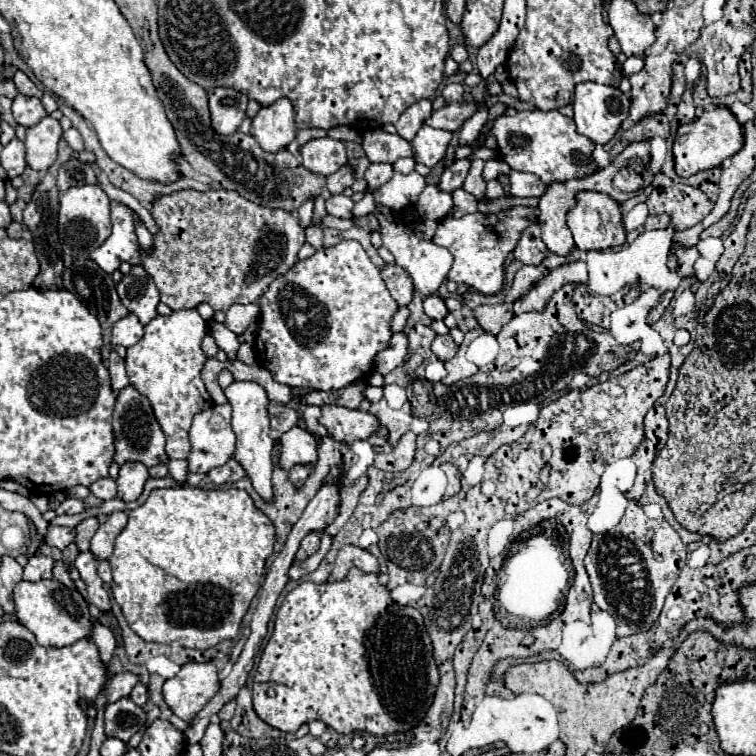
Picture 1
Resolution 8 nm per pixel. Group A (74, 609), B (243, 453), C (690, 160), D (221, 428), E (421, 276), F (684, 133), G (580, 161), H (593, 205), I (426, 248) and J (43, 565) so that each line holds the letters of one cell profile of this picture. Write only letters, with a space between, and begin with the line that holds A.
A
B
C F
D
E I
G
H
J

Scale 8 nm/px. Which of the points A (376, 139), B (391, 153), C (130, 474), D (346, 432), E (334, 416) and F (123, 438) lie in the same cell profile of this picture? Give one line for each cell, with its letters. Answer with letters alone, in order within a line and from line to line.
A B
C
D E
F

